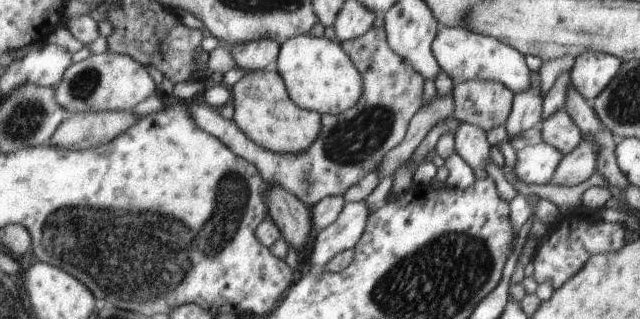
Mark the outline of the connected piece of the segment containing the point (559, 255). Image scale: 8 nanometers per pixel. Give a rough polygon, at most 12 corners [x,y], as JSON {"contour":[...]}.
{"contour":[[570,210],[541,239],[532,278],[560,289],[624,225]]}

